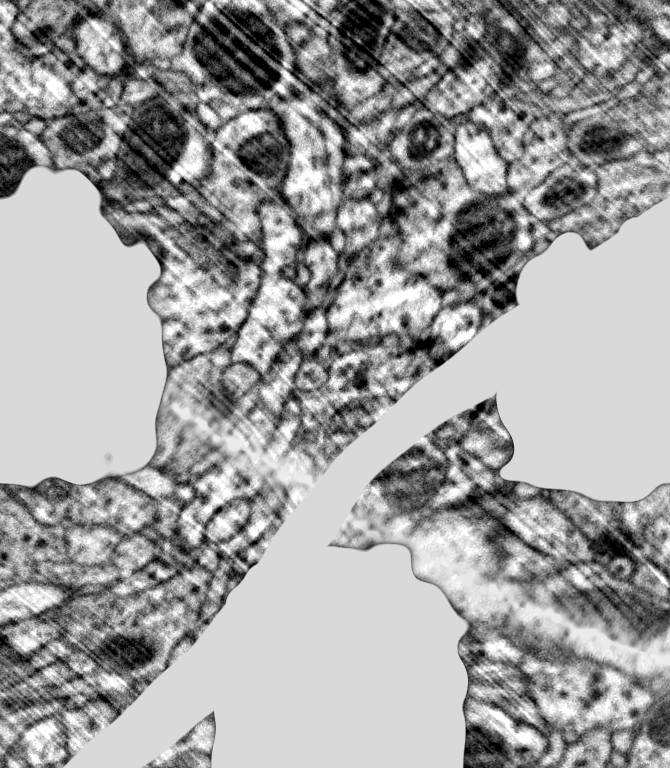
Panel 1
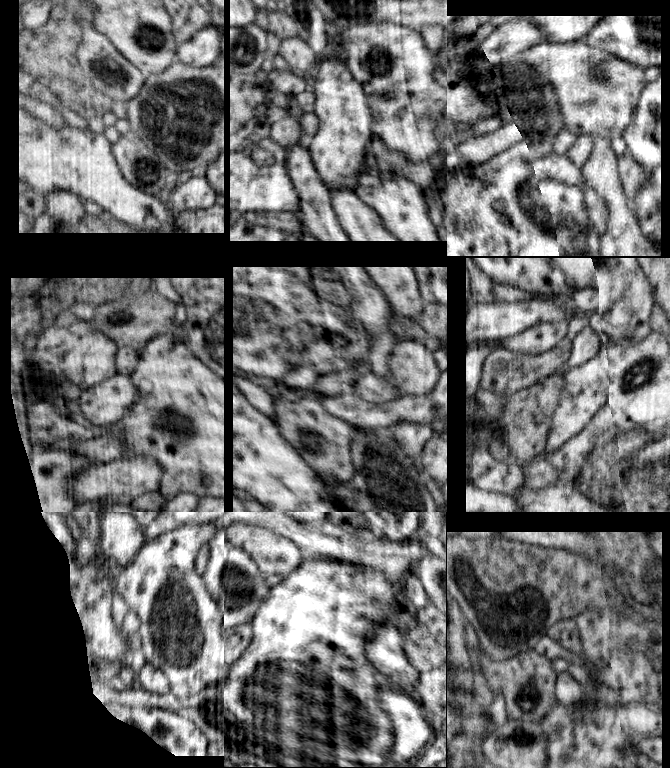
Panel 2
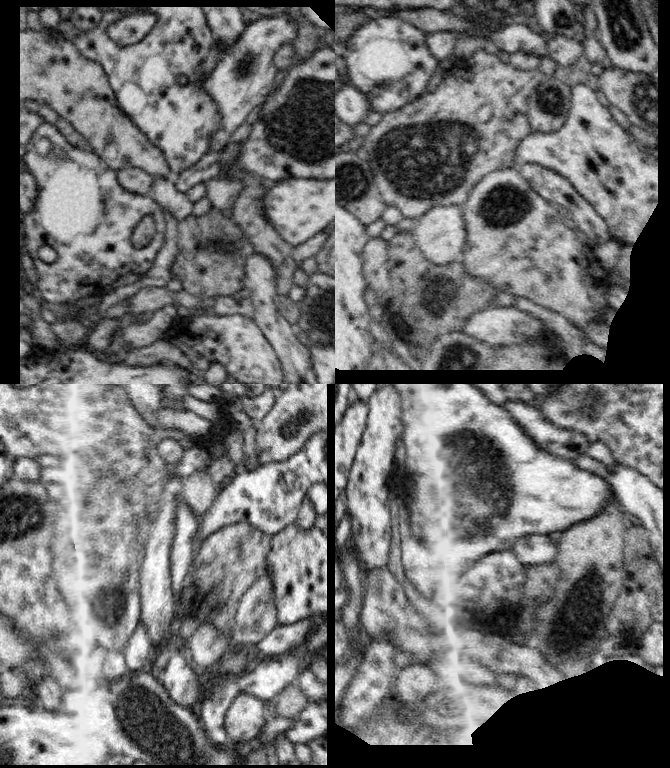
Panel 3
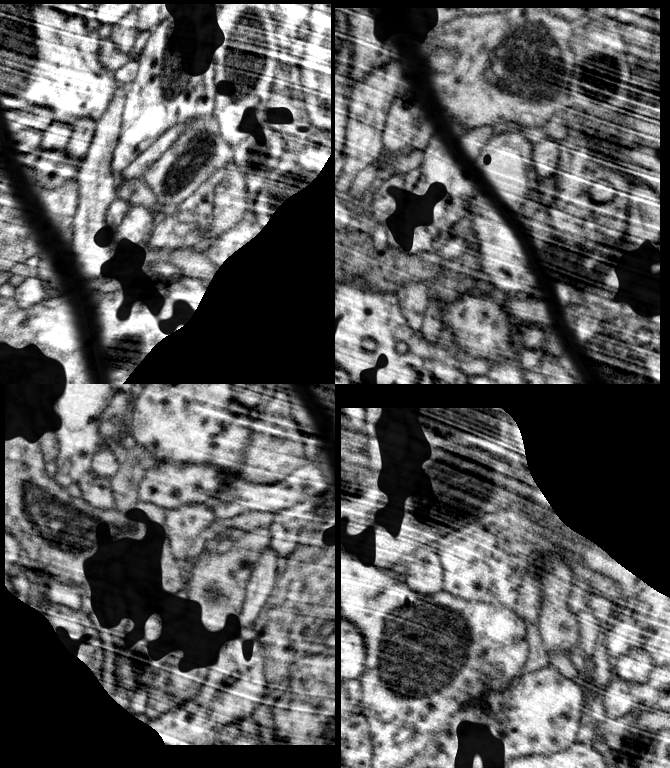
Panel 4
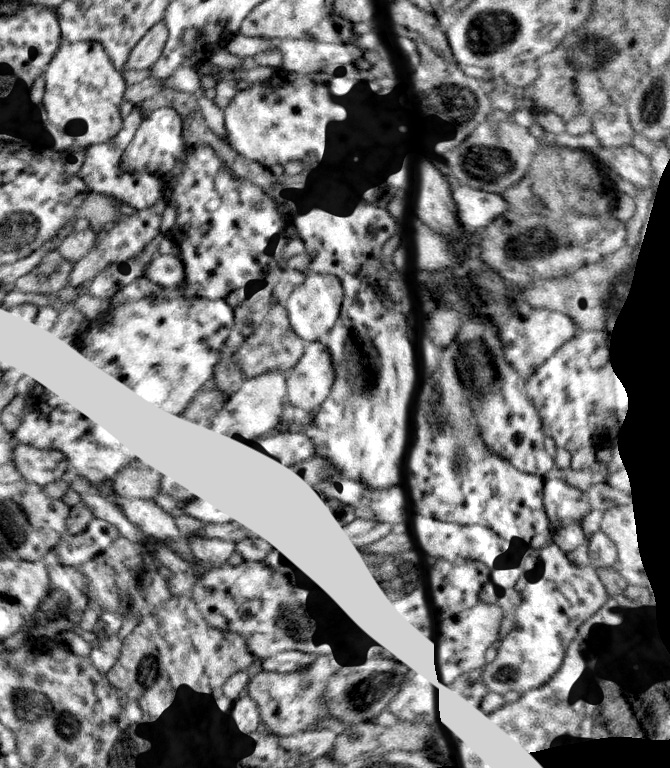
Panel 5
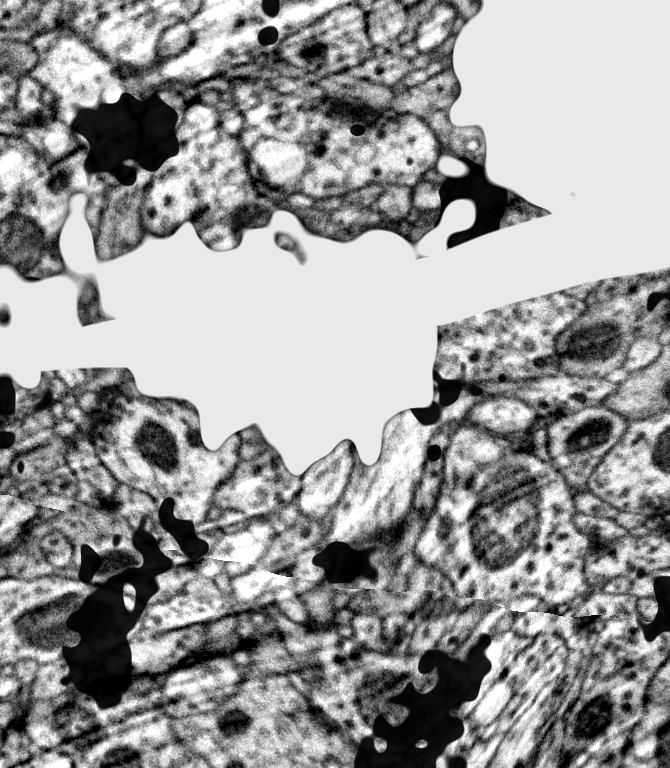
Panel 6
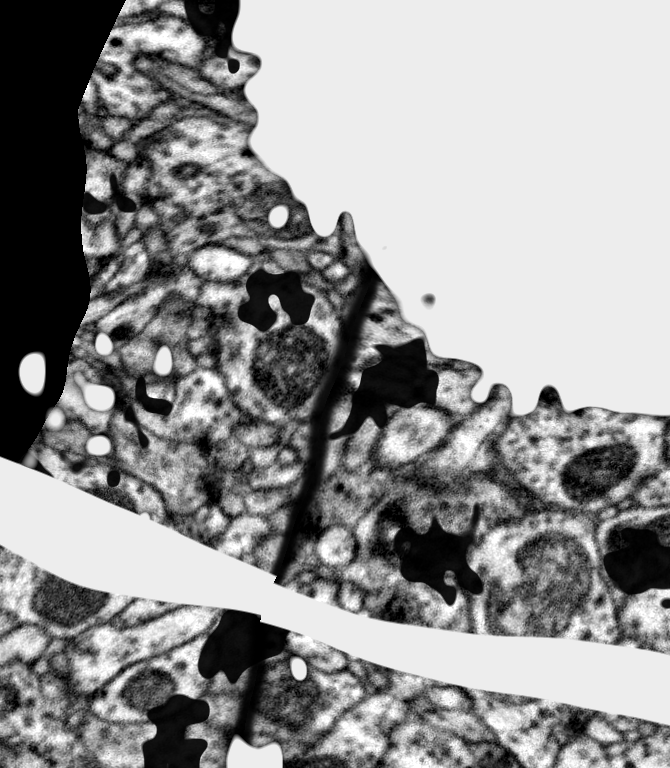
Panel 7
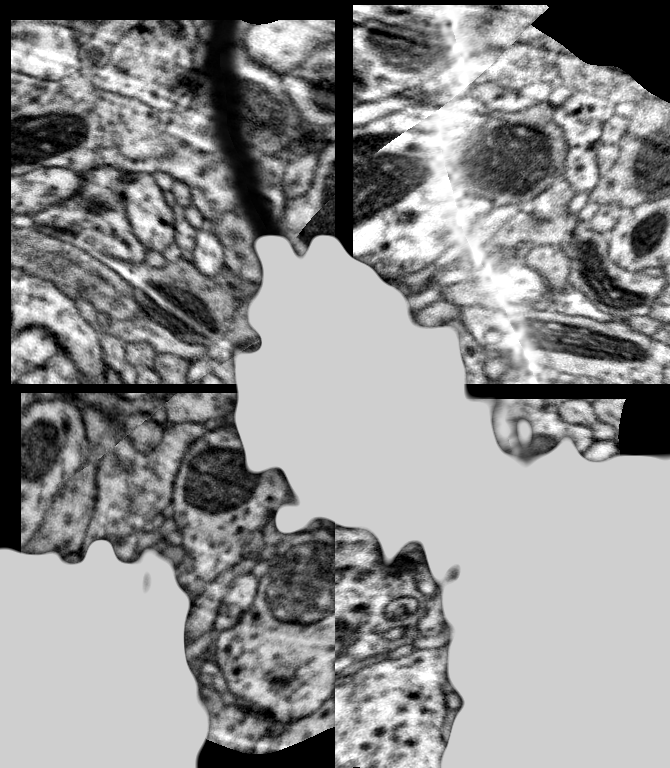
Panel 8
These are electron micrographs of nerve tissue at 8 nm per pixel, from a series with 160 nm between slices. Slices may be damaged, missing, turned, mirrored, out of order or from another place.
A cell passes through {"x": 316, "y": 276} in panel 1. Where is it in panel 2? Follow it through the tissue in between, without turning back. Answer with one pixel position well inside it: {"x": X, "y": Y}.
{"x": 391, "y": 273}

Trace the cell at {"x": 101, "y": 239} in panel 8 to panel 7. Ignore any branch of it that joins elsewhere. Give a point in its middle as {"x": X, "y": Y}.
{"x": 281, "y": 695}

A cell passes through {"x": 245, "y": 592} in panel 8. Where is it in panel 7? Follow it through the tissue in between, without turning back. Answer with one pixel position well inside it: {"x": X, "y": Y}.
{"x": 218, "y": 263}

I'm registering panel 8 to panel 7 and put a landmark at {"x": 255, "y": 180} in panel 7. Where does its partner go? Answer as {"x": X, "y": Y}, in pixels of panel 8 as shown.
{"x": 310, "y": 629}

